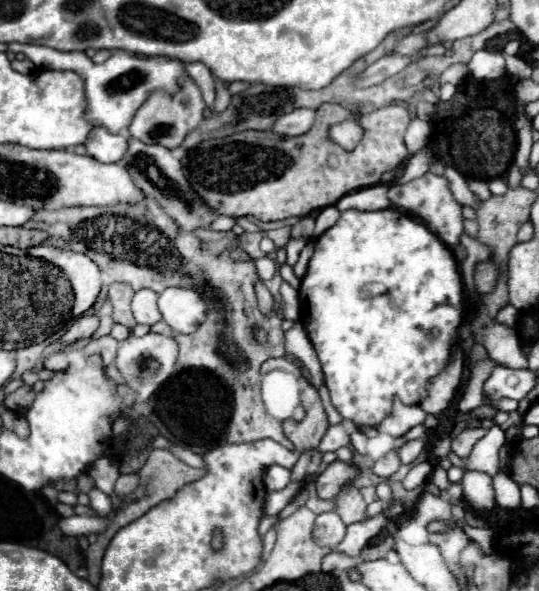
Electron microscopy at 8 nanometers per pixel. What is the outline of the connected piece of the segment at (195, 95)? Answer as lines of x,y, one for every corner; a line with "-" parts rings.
188,76
180,82
180,90
174,96
162,96
162,94
150,96
150,100
146,100
146,104
142,104
142,108
136,112
128,132
130,136
142,140
144,144
158,144
168,150
174,150
182,144
186,134
192,132
202,122
204,110
206,104
202,100
202,92
196,86
196,82

